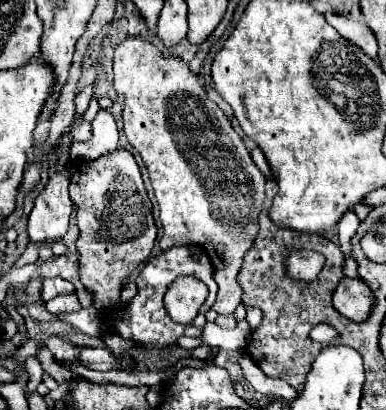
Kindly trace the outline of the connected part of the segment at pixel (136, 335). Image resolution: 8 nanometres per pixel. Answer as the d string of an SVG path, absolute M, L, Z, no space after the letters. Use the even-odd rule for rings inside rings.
M183 244L183 246L171 248L167 252L161 252L161 254L153 256L145 264L145 268L141 270L141 274L137 276L137 288L139 288L137 290L137 296L125 308L107 308L107 310L101 312L103 326L105 326L103 334L115 334L115 330L117 330L117 334L121 338L131 340L141 350L161 350L169 342L177 340L183 334L185 326L175 324L169 318L169 314L167 314L167 310L163 306L163 296L165 296L167 288L171 286L171 282L177 276L183 276L183 274L191 274L191 276L201 278L207 284L207 288L209 288L209 296L203 302L203 306L199 310L199 316L193 320L193 326L197 326L197 328L203 330L205 328L205 312L215 302L215 294L217 294L217 282L213 280L213 264L209 264L209 256L205 256L203 250L199 254L193 254L191 252L191 246L185 246Z

